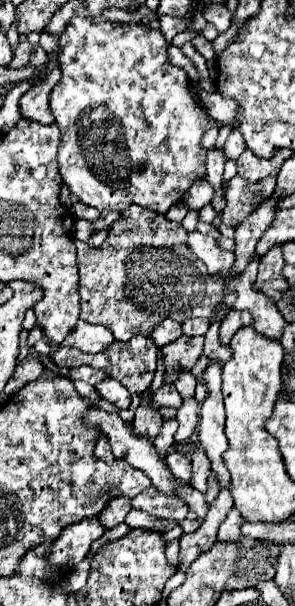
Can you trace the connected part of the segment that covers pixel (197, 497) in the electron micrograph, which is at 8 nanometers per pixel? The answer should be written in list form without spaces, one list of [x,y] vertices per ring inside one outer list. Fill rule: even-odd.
[[[88,408],[86,416],[84,416],[86,424],[94,424],[100,428],[100,434],[106,434],[108,440],[110,440],[110,446],[112,446],[112,452],[118,460],[126,460],[132,468],[138,468],[142,470],[150,480],[152,480],[152,486],[158,490],[158,492],[164,492],[168,496],[178,496],[200,520],[206,518],[206,512],[208,512],[208,504],[206,504],[206,496],[202,492],[198,492],[196,488],[192,488],[190,484],[184,484],[180,482],[172,472],[170,468],[164,464],[164,460],[160,460],[160,454],[158,450],[154,448],[154,442],[146,436],[138,436],[132,428],[132,424],[126,424],[118,414],[108,414],[106,410],[102,408]]]

